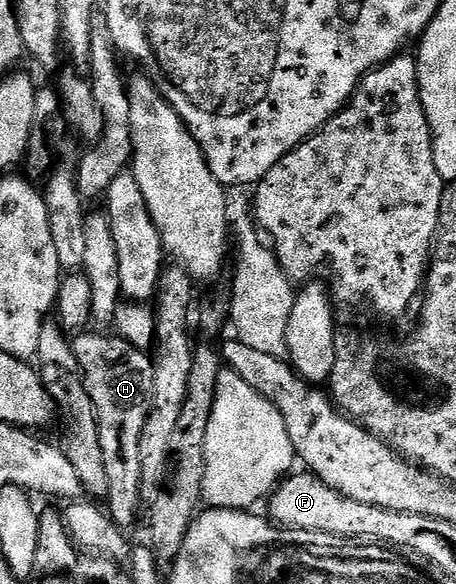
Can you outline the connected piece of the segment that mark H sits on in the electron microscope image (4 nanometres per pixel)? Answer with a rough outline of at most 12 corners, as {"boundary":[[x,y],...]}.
{"boundary":[[85,330],[71,343],[97,414],[107,512],[129,532],[153,404],[148,351]]}

